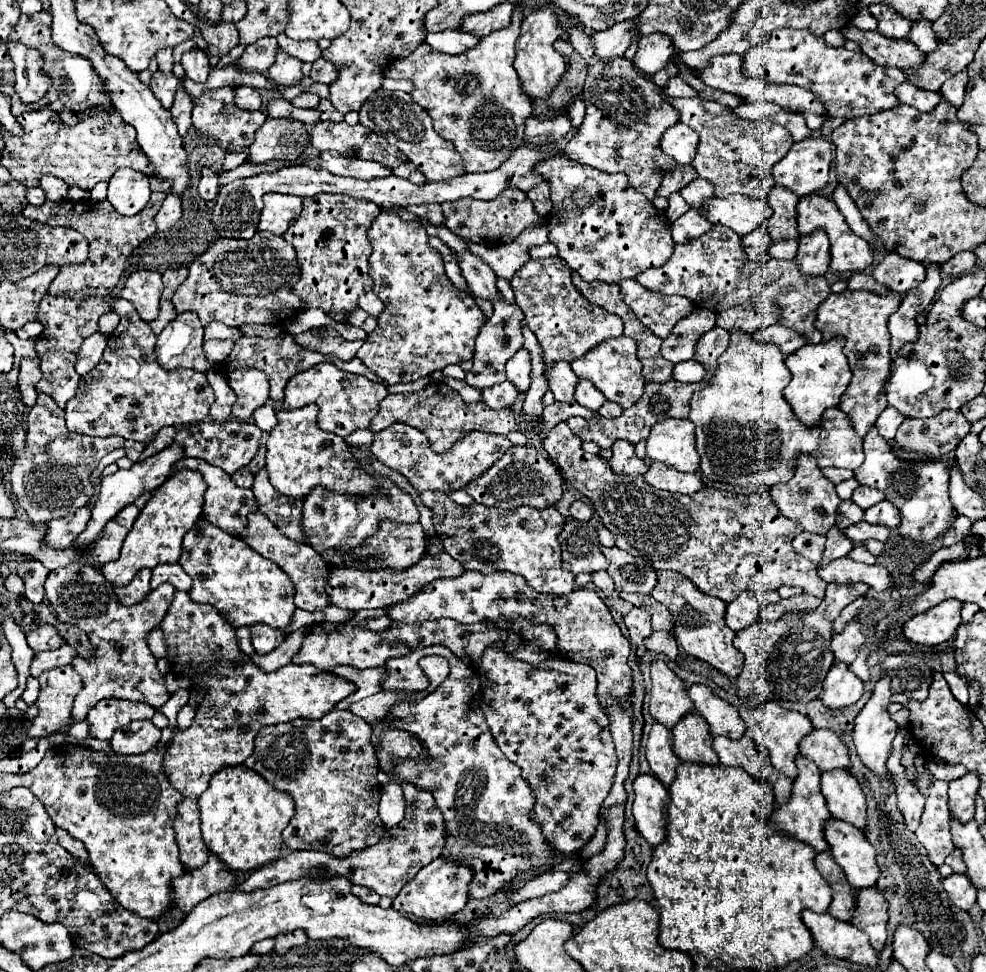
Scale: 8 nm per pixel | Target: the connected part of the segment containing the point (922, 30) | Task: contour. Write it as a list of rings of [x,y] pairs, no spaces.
[[[912,22],[912,30],[908,32],[908,40],[912,40],[924,54],[936,48],[936,34],[932,32],[930,22]]]

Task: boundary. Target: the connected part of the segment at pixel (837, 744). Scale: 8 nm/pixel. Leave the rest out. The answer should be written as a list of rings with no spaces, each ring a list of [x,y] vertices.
[[[812,730],[800,744],[800,754],[810,758],[820,772],[828,770],[848,770],[850,768],[850,756],[848,748],[840,740],[838,734],[832,730]]]

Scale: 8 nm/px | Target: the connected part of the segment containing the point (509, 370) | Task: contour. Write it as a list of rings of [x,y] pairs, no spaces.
[[[520,348],[506,364],[506,378],[518,388],[518,392],[526,392],[530,388],[530,354],[526,348]]]

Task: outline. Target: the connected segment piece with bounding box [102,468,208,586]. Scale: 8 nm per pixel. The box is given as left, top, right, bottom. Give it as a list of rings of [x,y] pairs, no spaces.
[[[188,468],[178,470],[160,488],[156,488],[152,492],[152,498],[140,510],[140,516],[136,518],[130,534],[126,536],[120,558],[102,566],[104,578],[112,586],[128,586],[128,582],[132,582],[132,578],[142,568],[156,568],[158,564],[176,564],[182,552],[184,534],[196,524],[202,514],[206,488],[208,484],[204,482],[202,474]]]

